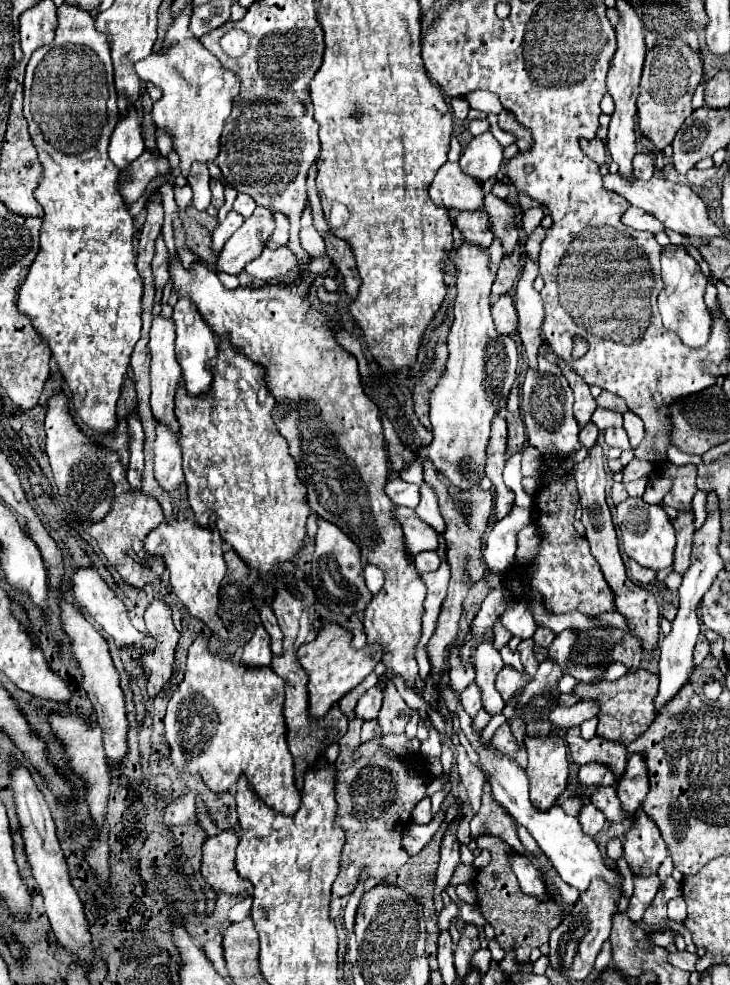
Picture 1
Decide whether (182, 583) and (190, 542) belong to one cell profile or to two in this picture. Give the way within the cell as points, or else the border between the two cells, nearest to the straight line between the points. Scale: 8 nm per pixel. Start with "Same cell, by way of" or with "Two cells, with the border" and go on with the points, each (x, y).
Same cell, by way of (182, 563)

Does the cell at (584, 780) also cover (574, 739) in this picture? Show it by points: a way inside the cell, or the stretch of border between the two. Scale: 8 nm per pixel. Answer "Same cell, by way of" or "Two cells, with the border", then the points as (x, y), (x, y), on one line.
Two cells, with the border (580, 766), (588, 765), (591, 763), (605, 765), (606, 768), (609, 768), (614, 773), (614, 776), (616, 777), (616, 782)

